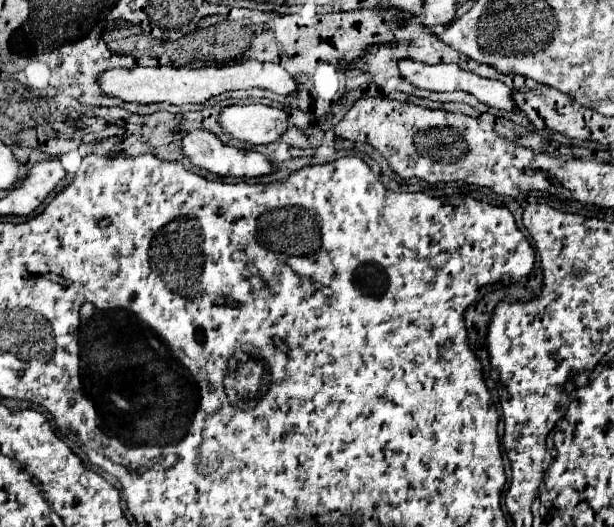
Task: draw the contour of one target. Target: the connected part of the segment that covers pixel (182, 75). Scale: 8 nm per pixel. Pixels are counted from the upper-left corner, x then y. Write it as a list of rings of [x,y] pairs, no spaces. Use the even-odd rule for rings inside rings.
[[[240,61],[224,67],[134,67],[134,69],[108,69],[96,77],[100,91],[108,97],[118,97],[122,101],[132,103],[206,103],[208,99],[236,89],[260,87],[280,95],[292,95],[298,91],[298,83],[290,77],[286,69],[278,63],[262,63],[262,61]]]

